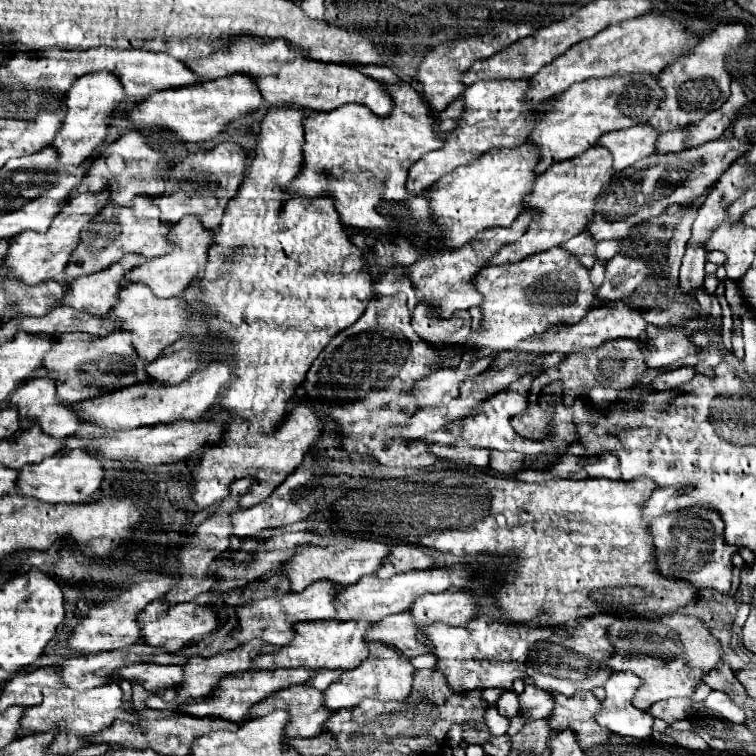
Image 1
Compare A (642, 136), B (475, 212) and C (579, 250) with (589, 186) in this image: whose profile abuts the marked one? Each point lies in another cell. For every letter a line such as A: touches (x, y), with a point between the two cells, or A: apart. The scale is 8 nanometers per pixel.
A: touches (611, 156)
B: touches (531, 192)
C: touches (574, 236)

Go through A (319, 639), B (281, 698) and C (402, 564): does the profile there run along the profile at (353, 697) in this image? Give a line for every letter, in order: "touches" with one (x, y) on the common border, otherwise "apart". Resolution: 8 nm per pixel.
A: touches (362, 660)
B: touches (326, 704)
C: apart

